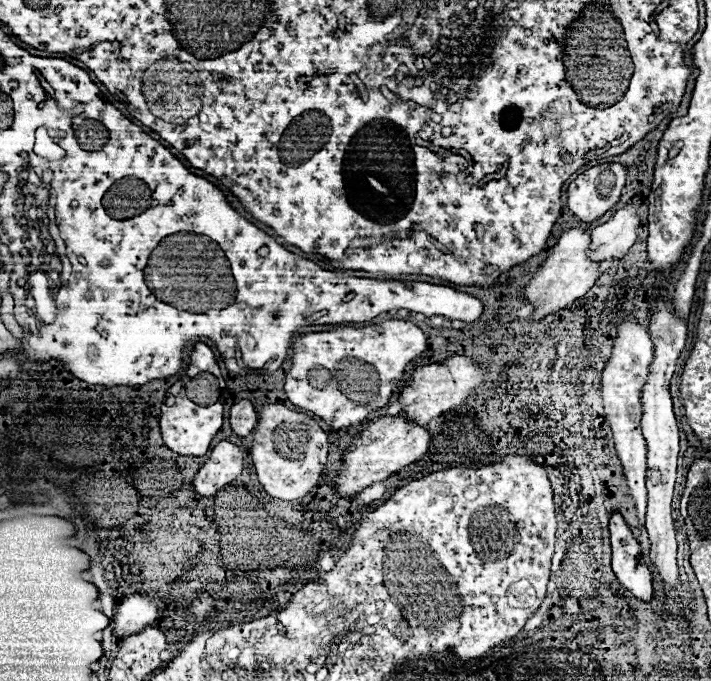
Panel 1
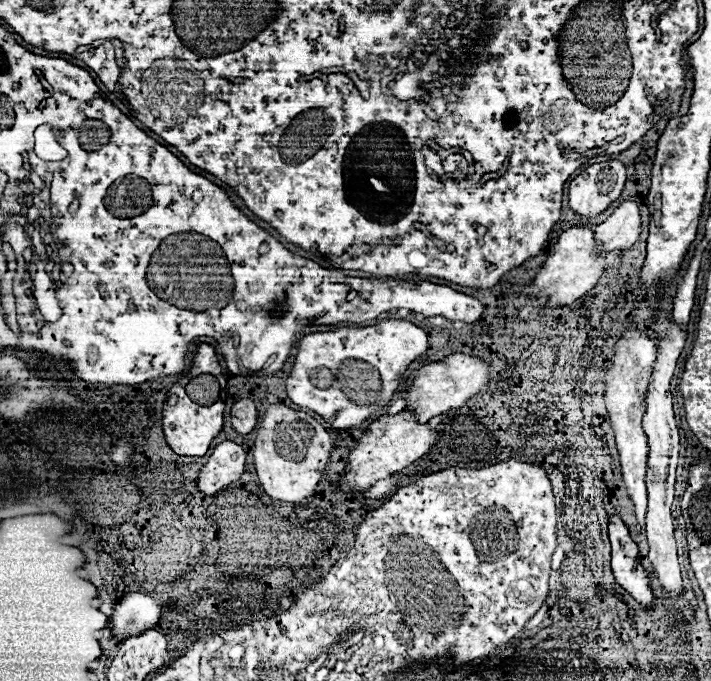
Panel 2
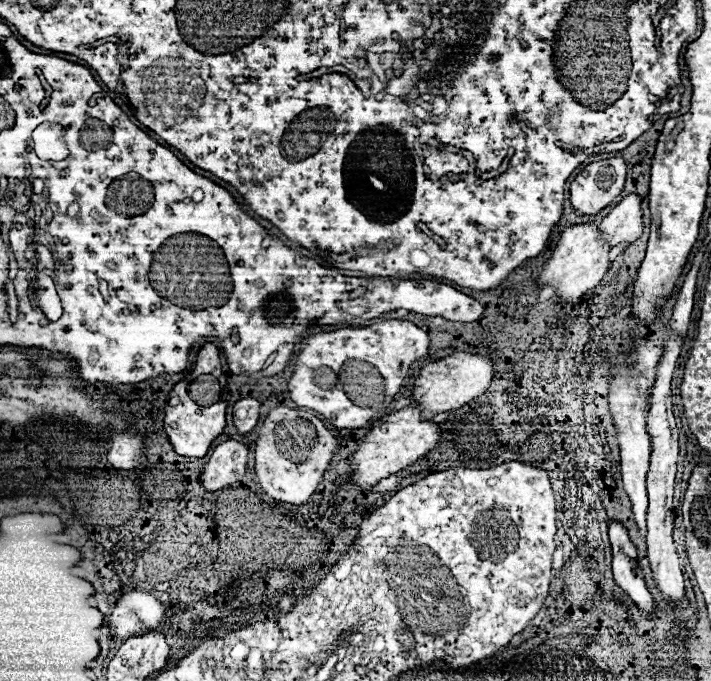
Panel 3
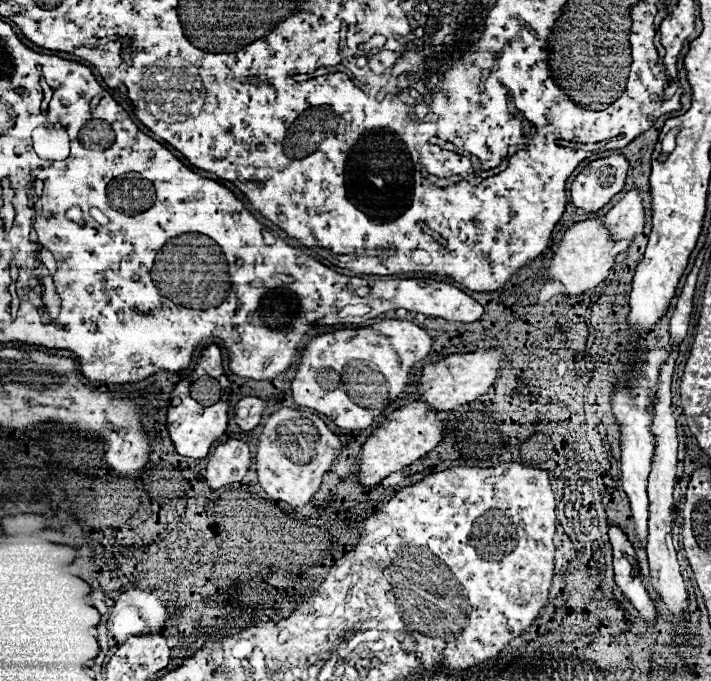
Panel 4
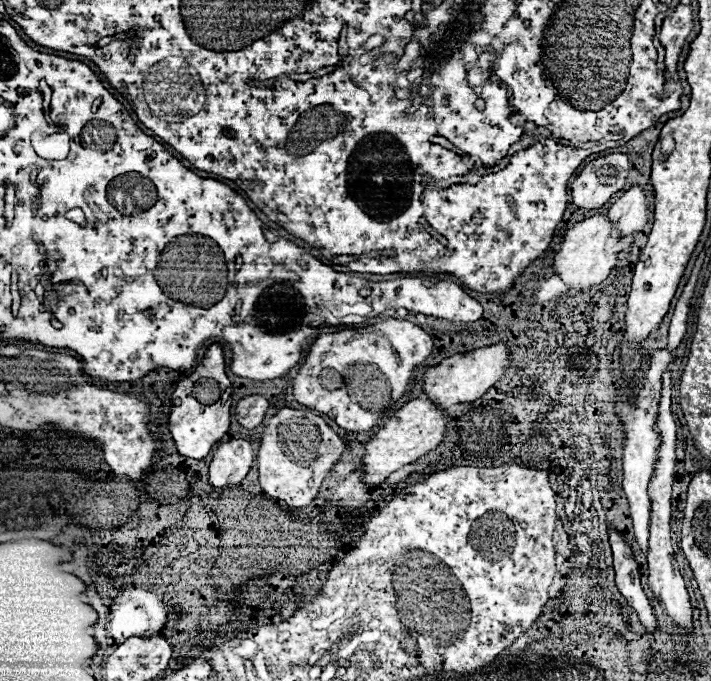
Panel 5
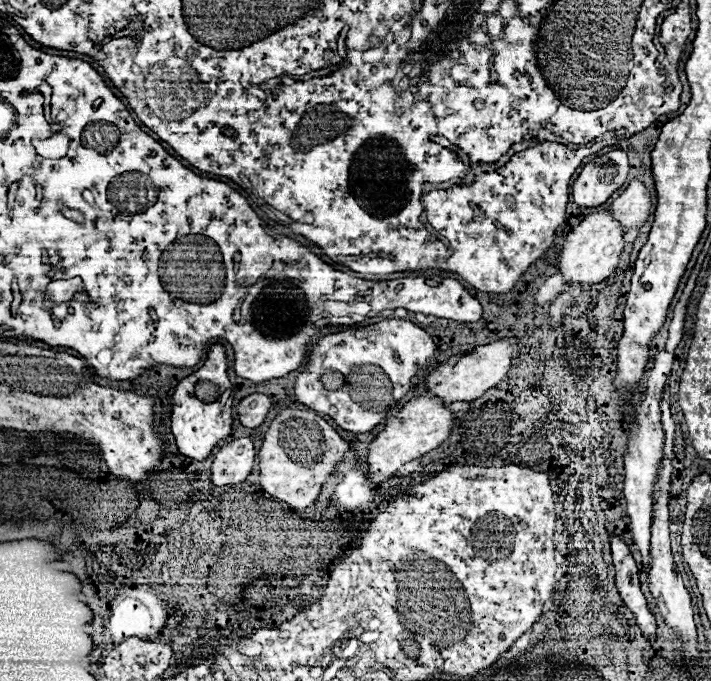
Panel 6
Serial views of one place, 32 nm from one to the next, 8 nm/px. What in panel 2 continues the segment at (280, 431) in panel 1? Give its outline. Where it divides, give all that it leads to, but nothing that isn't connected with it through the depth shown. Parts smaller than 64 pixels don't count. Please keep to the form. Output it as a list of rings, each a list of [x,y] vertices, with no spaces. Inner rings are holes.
[[[274,404],[264,412],[262,424],[254,440],[254,466],[264,492],[282,502],[300,504],[316,490],[330,452],[334,450],[334,440],[322,424],[306,412],[292,410],[284,404]]]

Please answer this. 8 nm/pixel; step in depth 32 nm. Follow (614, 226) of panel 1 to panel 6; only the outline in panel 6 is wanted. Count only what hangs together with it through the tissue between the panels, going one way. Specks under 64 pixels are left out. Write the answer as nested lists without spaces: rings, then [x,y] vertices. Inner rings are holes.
[[[630,180],[628,188],[614,200],[610,210],[612,210],[614,218],[628,232],[632,226],[640,228],[646,222],[650,206],[652,206],[652,196],[650,196],[650,190],[646,188],[646,184],[640,180]]]

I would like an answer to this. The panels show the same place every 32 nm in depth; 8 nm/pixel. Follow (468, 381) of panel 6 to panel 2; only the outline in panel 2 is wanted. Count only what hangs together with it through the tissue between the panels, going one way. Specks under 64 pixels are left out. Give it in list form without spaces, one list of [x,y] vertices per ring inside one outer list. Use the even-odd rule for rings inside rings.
[[[450,354],[444,360],[426,364],[418,370],[412,388],[404,396],[408,400],[406,408],[414,410],[420,422],[428,422],[430,418],[448,412],[450,408],[464,406],[472,396],[476,396],[488,386],[488,380],[490,380],[490,366],[482,358],[468,354]]]

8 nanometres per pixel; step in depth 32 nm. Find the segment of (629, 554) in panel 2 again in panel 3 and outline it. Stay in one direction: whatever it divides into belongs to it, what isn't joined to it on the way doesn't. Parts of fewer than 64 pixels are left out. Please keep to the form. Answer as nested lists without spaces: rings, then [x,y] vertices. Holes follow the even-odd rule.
[[[612,522],[608,534],[612,544],[612,570],[616,584],[632,598],[646,618],[652,618],[654,600],[644,584],[644,574],[636,560],[636,546],[630,542],[628,532],[620,522]]]

